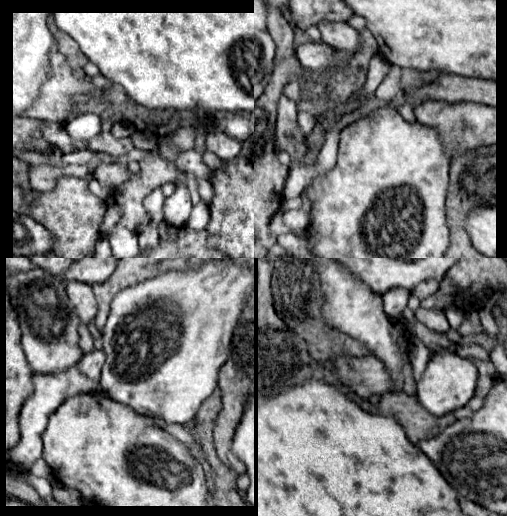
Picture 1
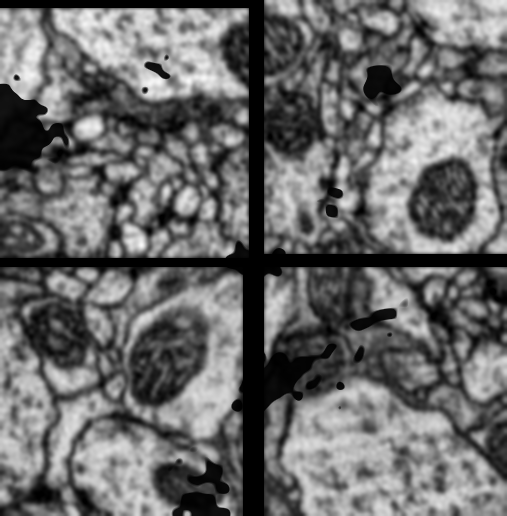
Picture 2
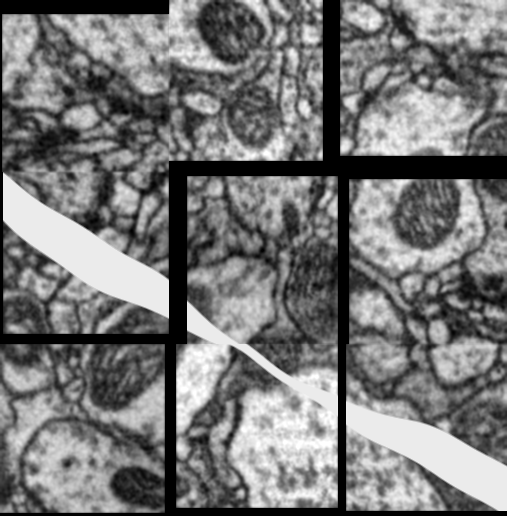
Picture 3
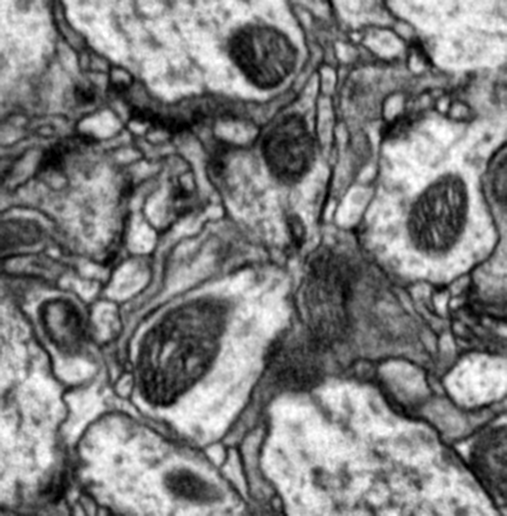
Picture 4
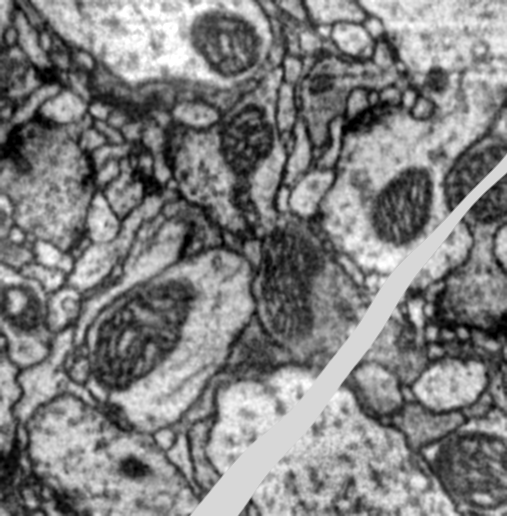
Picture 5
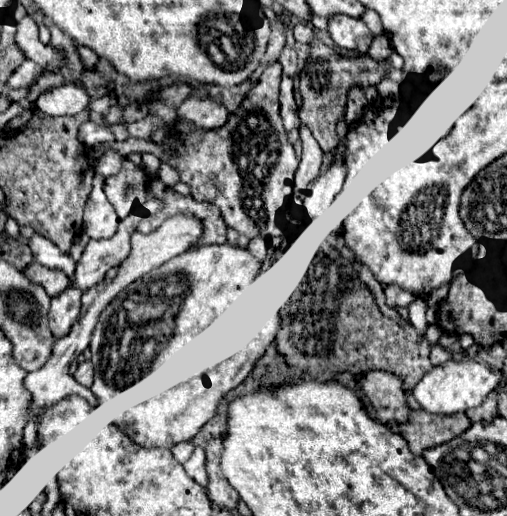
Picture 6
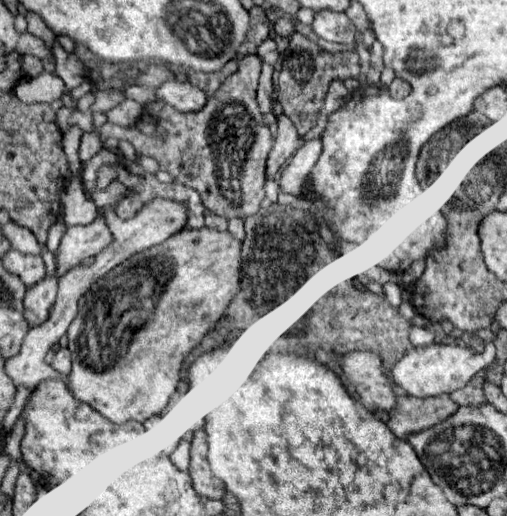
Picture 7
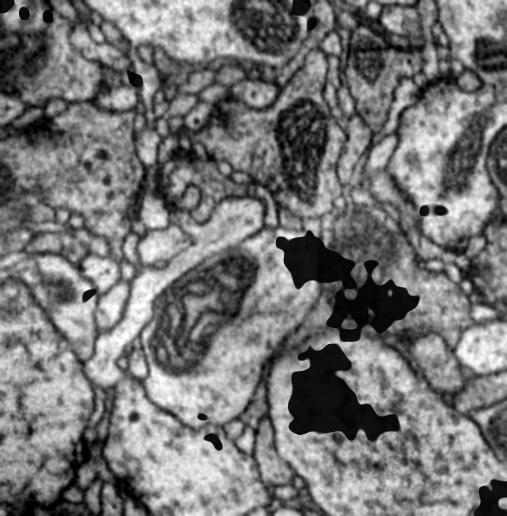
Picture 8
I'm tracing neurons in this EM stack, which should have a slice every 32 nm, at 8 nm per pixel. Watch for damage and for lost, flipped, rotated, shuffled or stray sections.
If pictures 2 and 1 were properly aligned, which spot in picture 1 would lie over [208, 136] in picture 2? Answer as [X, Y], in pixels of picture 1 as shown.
[203, 144]

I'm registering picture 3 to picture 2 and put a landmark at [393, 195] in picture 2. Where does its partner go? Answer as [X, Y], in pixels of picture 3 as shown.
[374, 207]

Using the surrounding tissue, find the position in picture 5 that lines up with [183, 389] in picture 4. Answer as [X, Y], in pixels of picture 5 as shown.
[139, 375]

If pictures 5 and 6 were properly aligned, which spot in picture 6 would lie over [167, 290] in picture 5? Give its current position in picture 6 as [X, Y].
[163, 283]

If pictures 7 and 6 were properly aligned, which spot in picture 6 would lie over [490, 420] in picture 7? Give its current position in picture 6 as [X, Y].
[506, 437]

